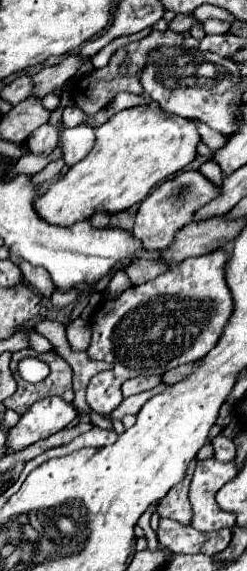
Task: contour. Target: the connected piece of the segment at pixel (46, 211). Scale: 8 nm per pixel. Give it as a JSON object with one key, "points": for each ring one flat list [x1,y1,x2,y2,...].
{"points":[[155,102,121,110,97,128,91,152,41,194,35,208,43,220,57,226,71,226,91,218,95,210,107,210,111,214,127,210,141,202,155,184,191,164,197,156,199,142,197,120,169,118]]}

